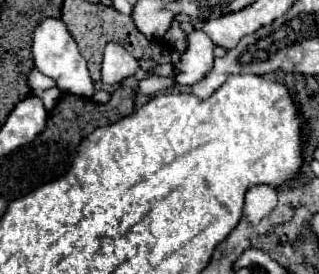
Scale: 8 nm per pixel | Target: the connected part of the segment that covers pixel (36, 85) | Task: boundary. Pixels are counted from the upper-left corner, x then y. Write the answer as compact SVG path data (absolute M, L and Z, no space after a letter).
M33 68L33 70L29 72L27 80L29 80L29 86L31 86L31 90L33 90L35 94L41 94L41 92L45 92L47 88L53 88L53 86L55 86L55 82L53 82L51 78L47 78L45 74L41 74L37 68Z

